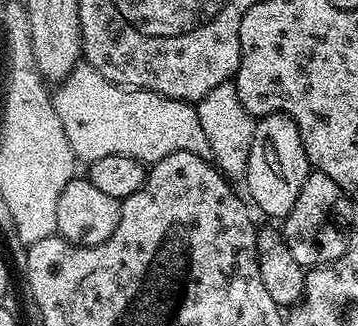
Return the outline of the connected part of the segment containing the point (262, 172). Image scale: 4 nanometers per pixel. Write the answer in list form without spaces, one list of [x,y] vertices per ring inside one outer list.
[[[272,113],[260,118],[253,126],[251,155],[247,159],[247,171],[243,184],[249,188],[247,197],[254,206],[258,205],[269,217],[283,219],[295,207],[299,191],[309,178],[311,166],[299,135],[299,127],[284,113]]]

